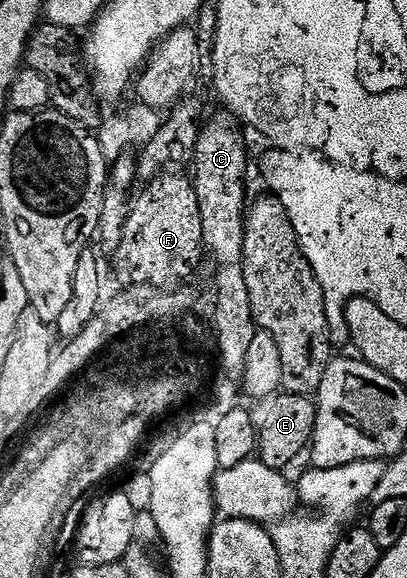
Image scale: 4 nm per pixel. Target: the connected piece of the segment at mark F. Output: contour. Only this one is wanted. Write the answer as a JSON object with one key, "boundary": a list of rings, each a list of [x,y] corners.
{"boundary":[[[162,171],[144,185],[141,193],[136,193],[129,209],[129,217],[121,235],[121,241],[111,260],[121,276],[130,276],[133,282],[165,282],[172,268],[193,264],[203,256],[203,218],[200,217],[199,198],[196,196],[194,181],[181,172]]]}

